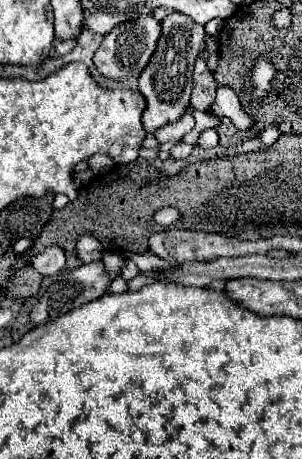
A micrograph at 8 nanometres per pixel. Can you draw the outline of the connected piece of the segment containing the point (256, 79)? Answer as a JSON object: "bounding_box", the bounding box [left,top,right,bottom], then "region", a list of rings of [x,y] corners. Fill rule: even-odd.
{"bounding_box":[251,57,275,99],"region":[[[259,57],[253,63],[253,71],[251,71],[251,85],[253,85],[253,99],[263,99],[269,91],[271,91],[271,79],[275,75],[275,67]]]}

